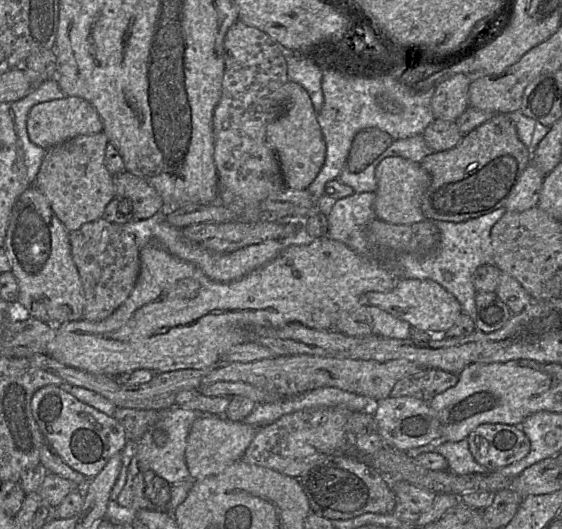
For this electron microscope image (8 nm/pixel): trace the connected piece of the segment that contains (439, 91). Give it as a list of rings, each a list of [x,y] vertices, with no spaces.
[[[457,74],[436,86],[431,99],[435,119],[456,121],[470,106],[469,86],[471,79],[466,74]]]

